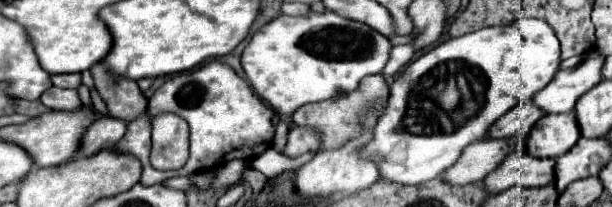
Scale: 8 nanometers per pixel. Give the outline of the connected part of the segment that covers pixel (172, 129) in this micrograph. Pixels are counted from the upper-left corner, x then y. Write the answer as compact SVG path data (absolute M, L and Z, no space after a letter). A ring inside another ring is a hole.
M162 114L152 124L152 166L178 170L188 160L188 124L174 114Z

